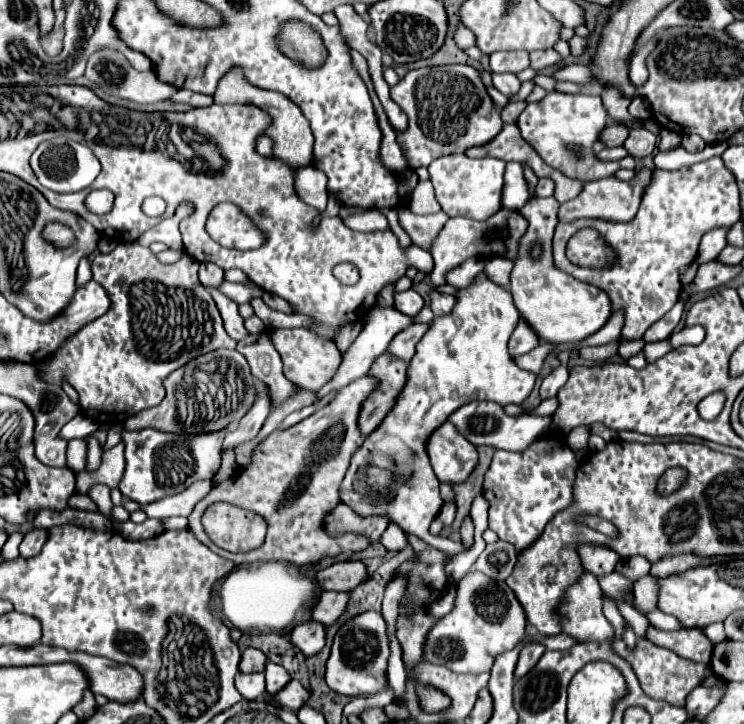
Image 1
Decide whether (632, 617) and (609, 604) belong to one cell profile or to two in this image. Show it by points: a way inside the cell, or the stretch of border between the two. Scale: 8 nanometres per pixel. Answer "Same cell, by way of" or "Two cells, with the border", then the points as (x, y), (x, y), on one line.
Two cells, with the border (617, 600), (619, 611), (621, 612), (621, 615), (624, 617), (624, 620), (626, 622)

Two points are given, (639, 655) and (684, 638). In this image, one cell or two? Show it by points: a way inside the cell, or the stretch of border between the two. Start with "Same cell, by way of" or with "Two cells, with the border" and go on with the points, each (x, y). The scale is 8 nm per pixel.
Two cells, with the border (645, 637), (649, 641), (651, 641), (652, 644), (671, 650), (673, 653), (676, 653), (679, 657), (687, 658), (689, 661), (692, 662), (709, 664)

